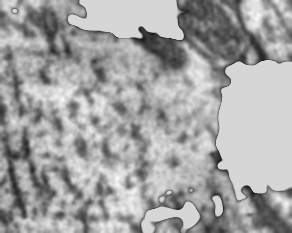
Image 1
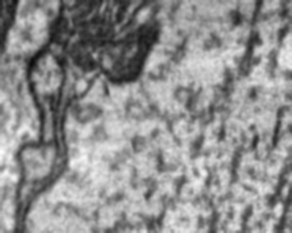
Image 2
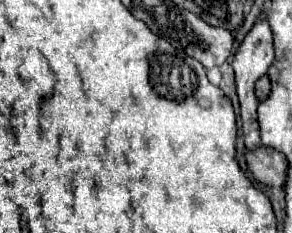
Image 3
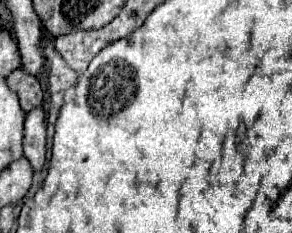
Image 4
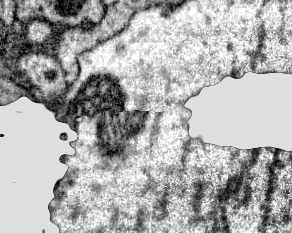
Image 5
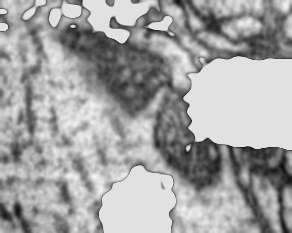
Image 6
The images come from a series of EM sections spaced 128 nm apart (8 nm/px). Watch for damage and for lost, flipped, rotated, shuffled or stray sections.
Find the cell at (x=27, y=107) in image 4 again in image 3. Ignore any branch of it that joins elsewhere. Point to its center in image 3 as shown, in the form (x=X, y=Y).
(x=262, y=88)

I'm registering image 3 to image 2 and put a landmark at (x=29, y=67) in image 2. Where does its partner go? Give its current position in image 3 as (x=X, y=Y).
(x=266, y=57)

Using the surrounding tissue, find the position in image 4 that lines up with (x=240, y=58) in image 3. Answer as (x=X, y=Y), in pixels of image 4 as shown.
(x=51, y=58)

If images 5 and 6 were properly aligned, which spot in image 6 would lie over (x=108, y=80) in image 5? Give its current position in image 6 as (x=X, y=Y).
(x=171, y=78)

